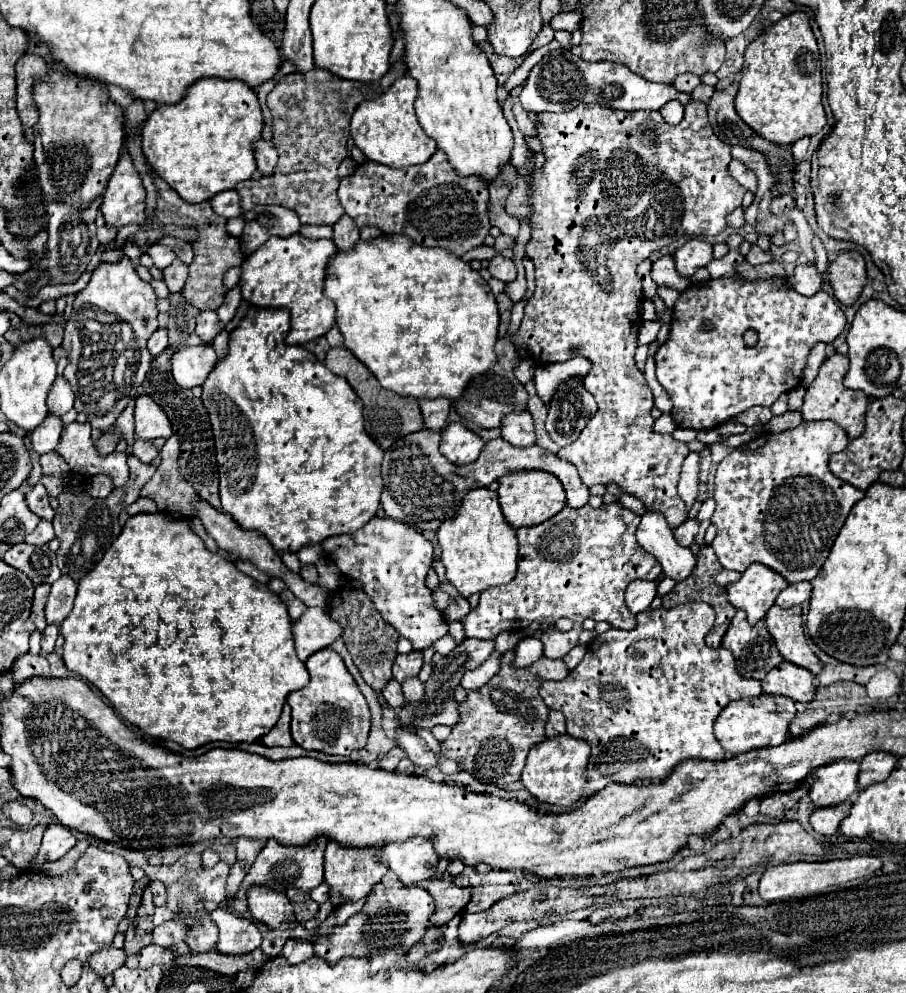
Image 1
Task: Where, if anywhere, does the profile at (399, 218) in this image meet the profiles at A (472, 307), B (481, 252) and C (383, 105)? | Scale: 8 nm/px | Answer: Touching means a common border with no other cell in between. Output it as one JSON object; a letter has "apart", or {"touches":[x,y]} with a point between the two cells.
{"A":{"touches":[422,244]},"B":{"touches":[471,248]},"C":{"touches":[402,167]}}

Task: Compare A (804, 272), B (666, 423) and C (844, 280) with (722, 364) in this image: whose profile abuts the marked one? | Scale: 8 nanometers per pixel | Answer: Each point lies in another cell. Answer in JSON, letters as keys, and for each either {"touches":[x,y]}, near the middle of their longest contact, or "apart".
{"A":{"touches":[799,292]},"B":{"touches":[673,419]},"C":{"touches":[837,300]}}

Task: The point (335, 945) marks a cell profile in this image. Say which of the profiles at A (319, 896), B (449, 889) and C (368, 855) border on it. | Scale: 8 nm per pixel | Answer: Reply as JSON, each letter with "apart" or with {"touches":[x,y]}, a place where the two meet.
{"A":"apart","B":{"touches":[434,905]},"C":{"touches":[371,889]}}

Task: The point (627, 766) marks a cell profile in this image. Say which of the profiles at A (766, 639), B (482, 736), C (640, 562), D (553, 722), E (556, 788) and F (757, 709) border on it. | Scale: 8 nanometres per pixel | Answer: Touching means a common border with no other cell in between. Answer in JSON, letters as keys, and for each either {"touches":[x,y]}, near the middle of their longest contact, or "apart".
{"A":{"touches":[735,665]},"B":{"touches":[541,685]},"C":{"touches":[625,629]},"D":{"touches":[563,716]},"E":{"touches":[588,758]},"F":{"touches":[719,714]}}

